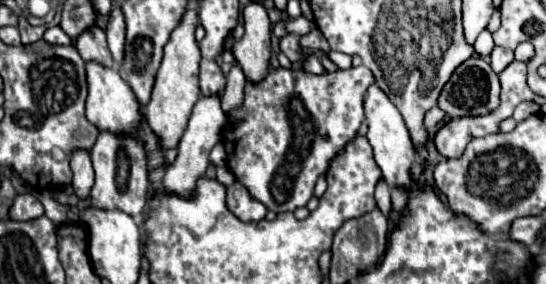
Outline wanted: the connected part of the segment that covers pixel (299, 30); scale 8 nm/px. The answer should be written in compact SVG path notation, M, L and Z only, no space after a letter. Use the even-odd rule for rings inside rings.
M300 16L300 18L296 18L296 20L284 20L284 28L286 28L286 32L292 32L292 34L296 34L296 36L304 36L304 34L312 32L316 26L314 26L312 20Z

